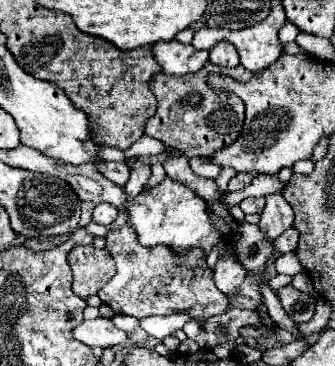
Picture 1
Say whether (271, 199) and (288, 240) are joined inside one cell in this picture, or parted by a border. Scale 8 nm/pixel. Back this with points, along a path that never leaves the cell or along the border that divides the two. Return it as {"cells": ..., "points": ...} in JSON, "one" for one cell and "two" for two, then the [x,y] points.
{"cells":"two","points":[[273,242],[285,230],[288,230],[289,228],[293,227]]}

